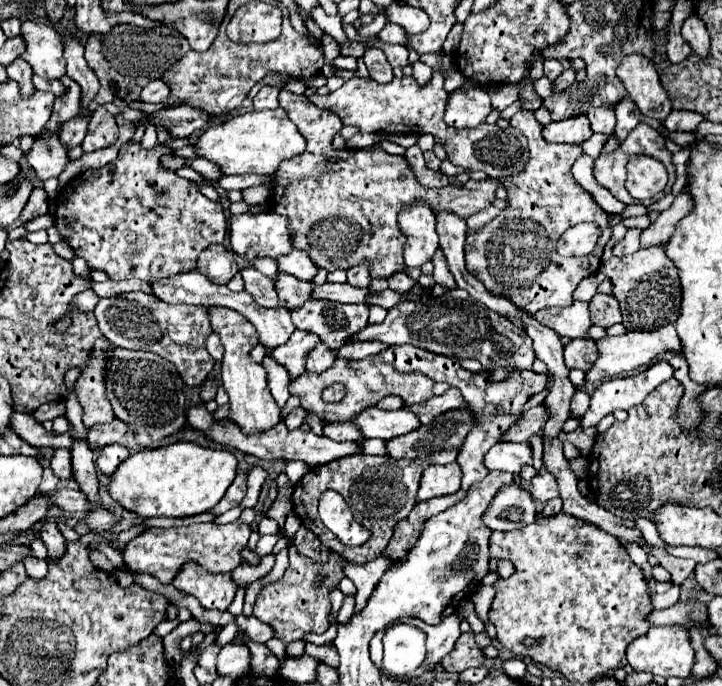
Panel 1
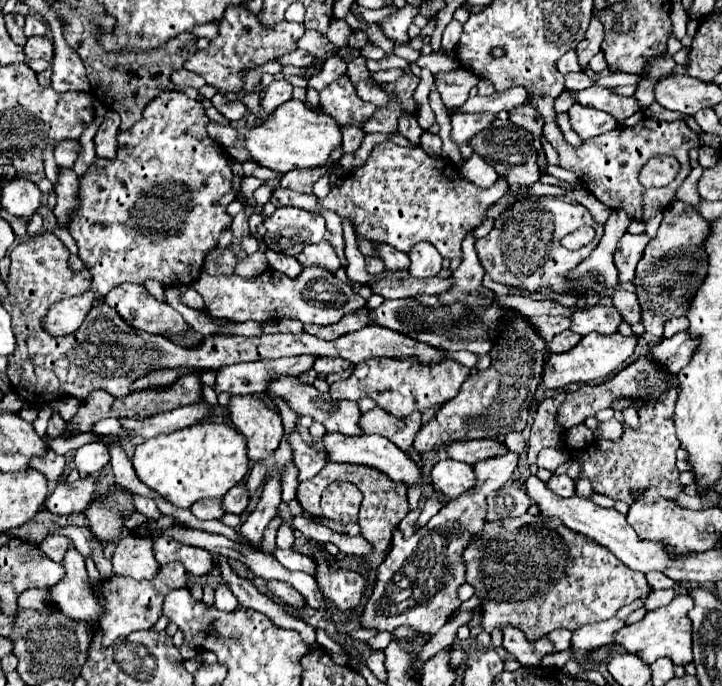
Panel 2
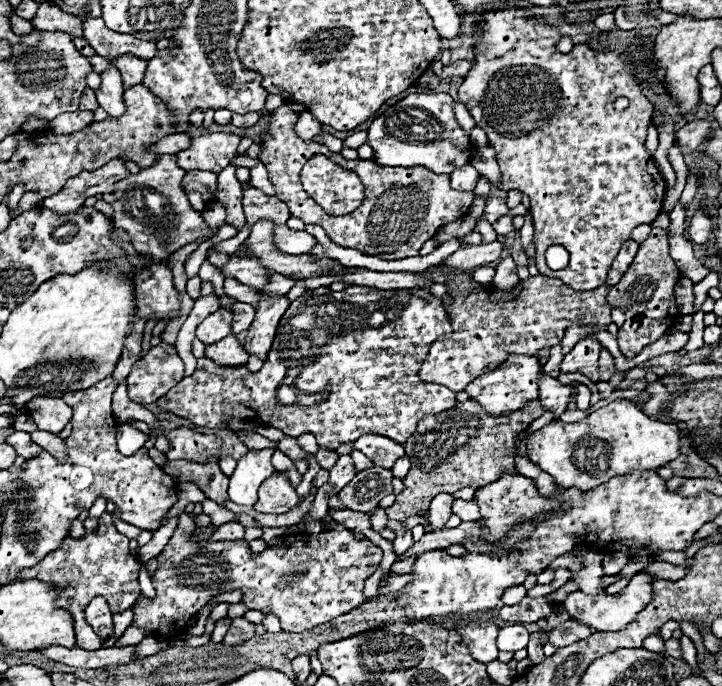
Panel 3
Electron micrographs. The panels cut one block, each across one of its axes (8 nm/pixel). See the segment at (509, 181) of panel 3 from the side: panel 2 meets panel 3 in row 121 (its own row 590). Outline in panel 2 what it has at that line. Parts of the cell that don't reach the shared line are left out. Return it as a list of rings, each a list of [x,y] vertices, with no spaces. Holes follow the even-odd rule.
[[[518,516],[502,522],[484,522],[480,534],[476,534],[468,550],[462,552],[462,560],[466,566],[466,582],[476,590],[474,594],[480,598],[480,614],[482,628],[492,632],[504,626],[520,628],[530,642],[546,636],[556,628],[576,630],[584,624],[596,624],[610,620],[622,606],[634,602],[650,594],[650,586],[642,572],[624,568],[612,552],[600,548],[594,540],[572,532],[560,520],[552,520],[546,516]]]

